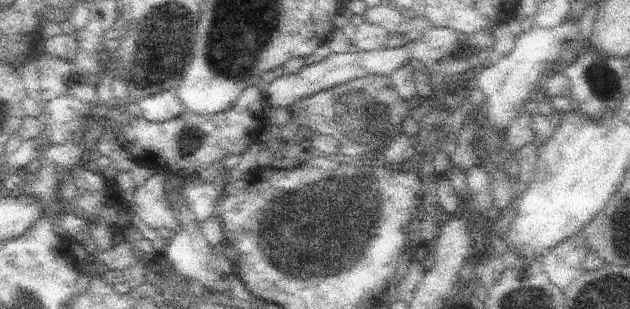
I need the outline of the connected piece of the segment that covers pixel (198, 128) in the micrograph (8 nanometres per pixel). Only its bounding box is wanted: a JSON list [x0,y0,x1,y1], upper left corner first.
[79,86,271,178]

